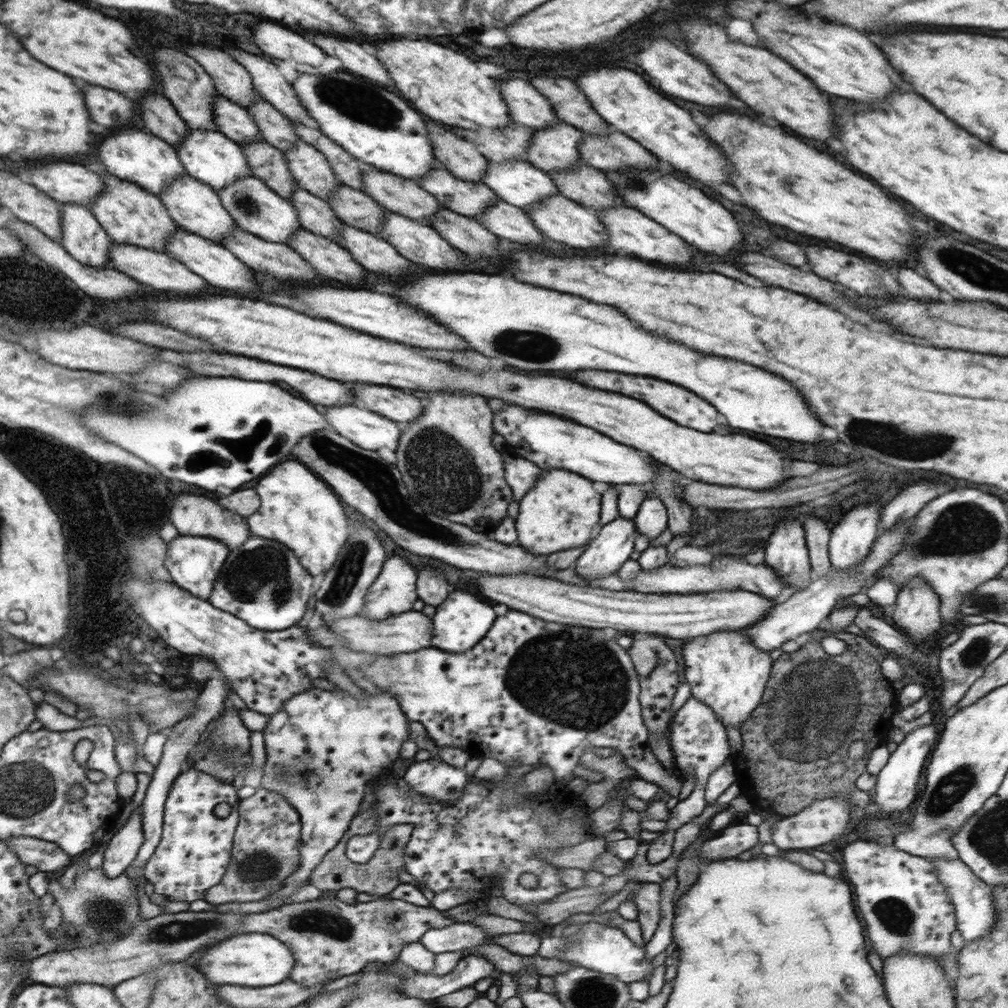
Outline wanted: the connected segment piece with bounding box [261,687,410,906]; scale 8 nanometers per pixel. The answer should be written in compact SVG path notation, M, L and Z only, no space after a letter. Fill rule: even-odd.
M310 687L301 693L292 695L289 699L286 699L283 702L282 708L277 710L274 714L269 715L268 722L263 728L262 732L264 734L264 744L266 745L266 763L264 766L263 776L261 778L261 787L263 789L282 795L297 811L301 820L301 863L298 870L294 872L292 877L286 878L286 883L284 883L284 889L271 894L267 900L276 904L276 906L282 906L283 902L287 900L288 896L294 893L297 889L310 884L310 873L314 870L314 867L324 858L324 855L332 850L334 846L338 844L338 841L344 836L346 830L350 826L351 820L355 817L360 804L362 804L362 799L364 798L364 790L368 786L369 782L372 782L374 778L380 776L380 772L384 768L388 768L398 757L400 753L400 747L402 744L406 743L410 739L408 734L409 723L407 722L407 716L404 714L402 707L398 704L398 700L394 700L392 694L388 692L380 692L380 694L368 694L368 691L363 690L365 694L364 700L358 700L354 695L351 695L348 691L344 691L340 688L333 690L325 690L316 687ZM295 772L301 774L301 772L309 772L307 775L304 775L301 779L297 779Z

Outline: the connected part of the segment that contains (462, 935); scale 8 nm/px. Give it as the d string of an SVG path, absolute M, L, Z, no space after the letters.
M454 923L444 928L427 930L419 941L424 948L438 954L486 946L491 943L489 938L493 937L491 934L484 932L481 926L472 923Z

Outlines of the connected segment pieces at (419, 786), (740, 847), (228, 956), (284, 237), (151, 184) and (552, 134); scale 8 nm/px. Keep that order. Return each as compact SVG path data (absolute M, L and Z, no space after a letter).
M441 759L415 761L403 776L403 780L420 794L434 796L440 802L455 802L465 790L468 773L458 770Z
M742 823L726 827L717 837L707 839L697 853L703 863L729 859L750 850L756 843L758 843L757 826Z
M240 933L212 946L199 958L200 970L210 982L218 985L238 985L252 988L272 986L289 978L294 966L294 954L274 935L264 933Z
M253 175L240 177L234 184L218 189L217 194L220 195L225 209L233 215L238 228L267 241L287 244L293 234L302 229L298 213L291 202L264 184L259 177Z
M133 126L122 128L116 134L100 140L98 158L102 160L102 166L106 172L126 179L126 182L134 182L157 196L170 186L175 178L187 173L173 146L155 134L147 134Z
M562 121L550 128L535 130L526 160L545 173L570 170L582 164L578 146L584 135Z

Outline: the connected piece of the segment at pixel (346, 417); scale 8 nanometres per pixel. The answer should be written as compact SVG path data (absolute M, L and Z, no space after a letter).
M336 406L328 408L323 416L326 416L332 431L366 450L387 446L395 451L401 435L396 421L360 408L362 406Z

